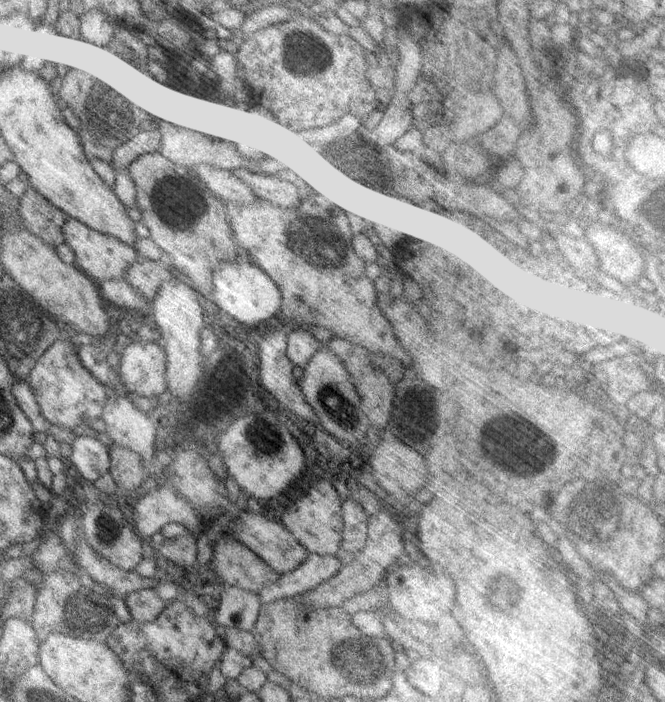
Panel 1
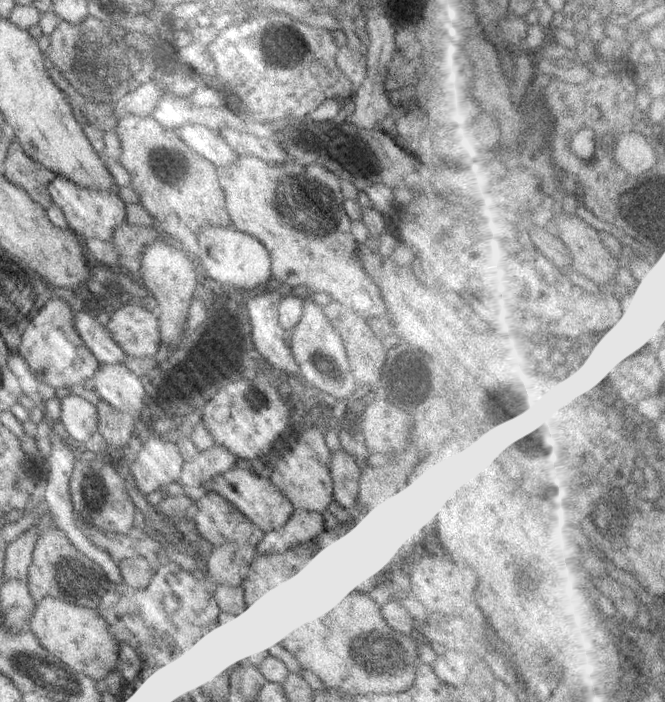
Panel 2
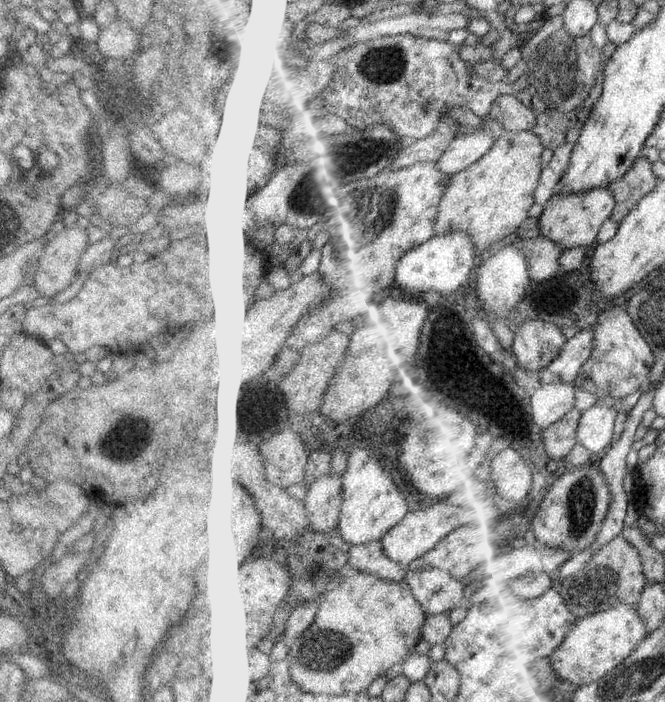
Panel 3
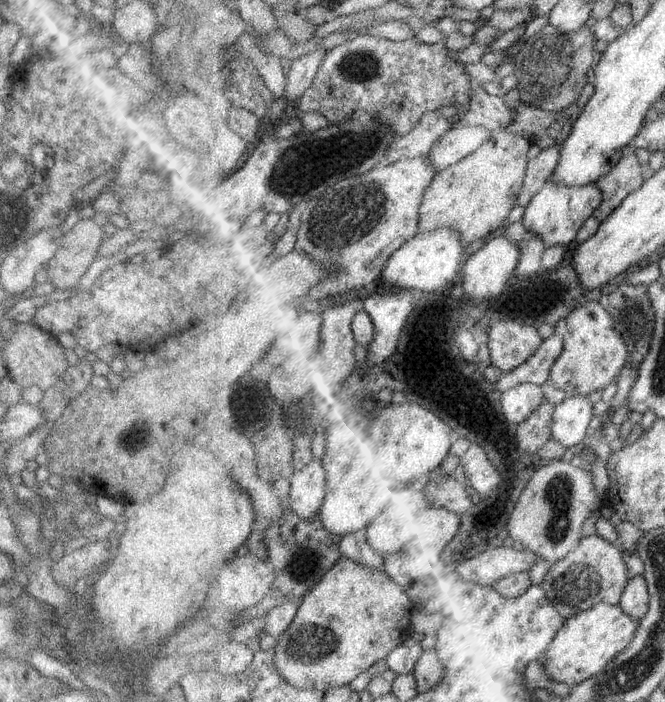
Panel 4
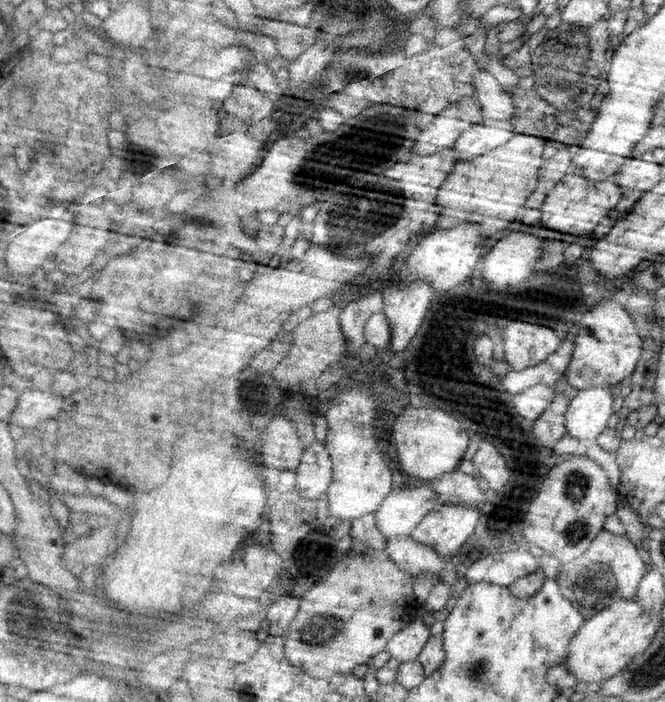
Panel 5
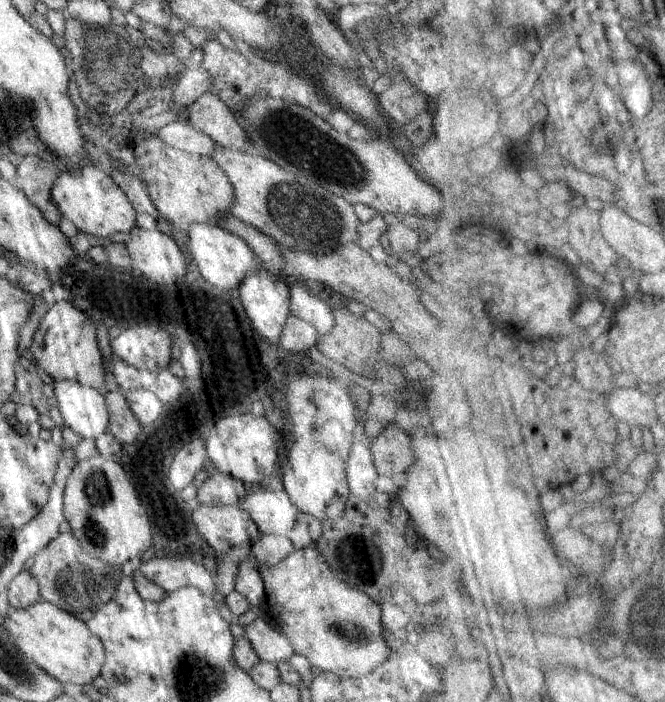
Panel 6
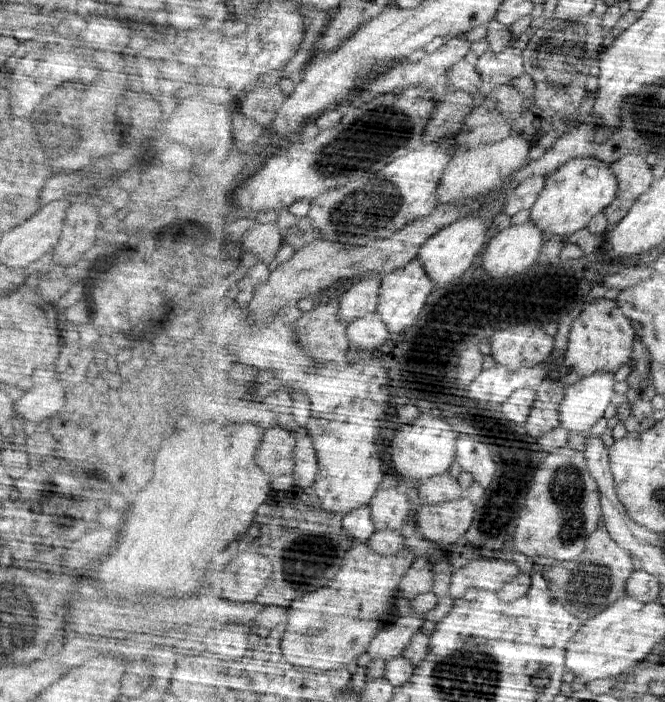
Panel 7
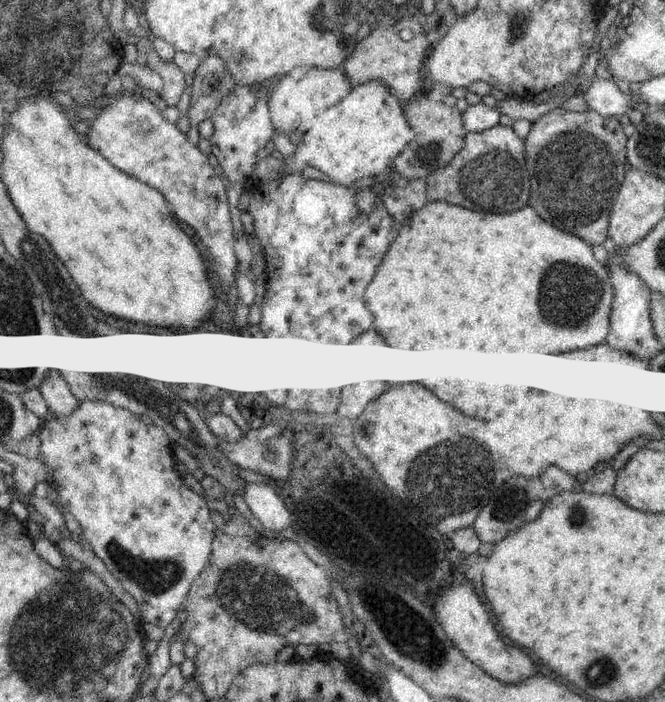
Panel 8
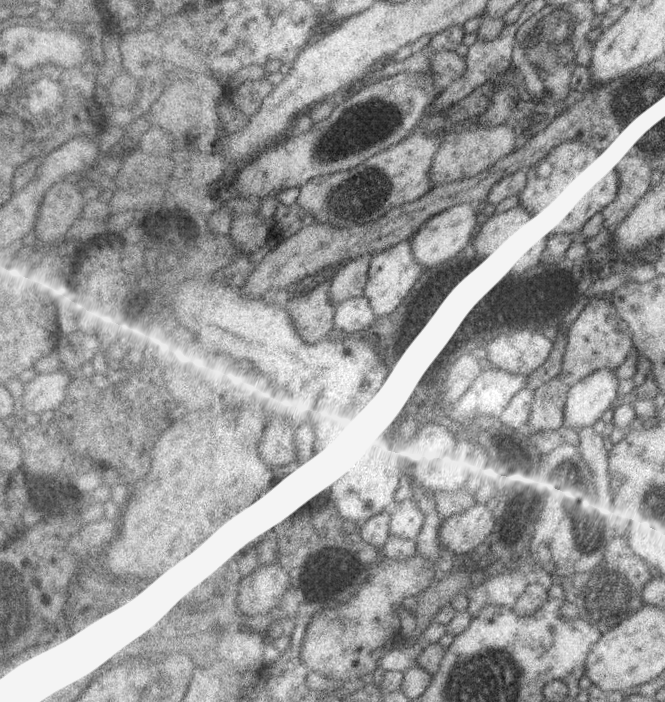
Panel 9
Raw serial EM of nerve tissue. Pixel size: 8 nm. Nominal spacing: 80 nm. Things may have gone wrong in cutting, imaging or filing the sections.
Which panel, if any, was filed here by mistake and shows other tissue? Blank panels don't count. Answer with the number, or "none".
8

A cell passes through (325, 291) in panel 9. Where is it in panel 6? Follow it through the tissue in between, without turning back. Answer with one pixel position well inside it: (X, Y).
(351, 342)

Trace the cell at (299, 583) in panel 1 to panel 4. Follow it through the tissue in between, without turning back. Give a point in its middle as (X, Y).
(355, 546)

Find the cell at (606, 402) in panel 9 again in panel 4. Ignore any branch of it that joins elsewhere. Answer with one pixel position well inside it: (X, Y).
(572, 419)

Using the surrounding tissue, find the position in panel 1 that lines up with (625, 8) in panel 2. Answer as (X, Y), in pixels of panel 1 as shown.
(645, 7)

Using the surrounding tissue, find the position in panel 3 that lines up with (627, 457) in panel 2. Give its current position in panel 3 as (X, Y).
(30, 452)

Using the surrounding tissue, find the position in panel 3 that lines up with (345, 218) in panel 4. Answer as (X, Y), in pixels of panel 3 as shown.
(359, 217)

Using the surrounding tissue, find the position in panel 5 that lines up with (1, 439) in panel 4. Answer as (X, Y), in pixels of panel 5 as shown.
(8, 428)

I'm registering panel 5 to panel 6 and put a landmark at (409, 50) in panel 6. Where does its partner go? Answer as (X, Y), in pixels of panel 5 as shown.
(244, 55)

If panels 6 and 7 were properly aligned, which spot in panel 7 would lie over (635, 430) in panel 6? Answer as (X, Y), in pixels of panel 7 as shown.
(29, 430)

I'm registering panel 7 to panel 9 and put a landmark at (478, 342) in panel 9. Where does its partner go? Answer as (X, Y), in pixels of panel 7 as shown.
(478, 336)

